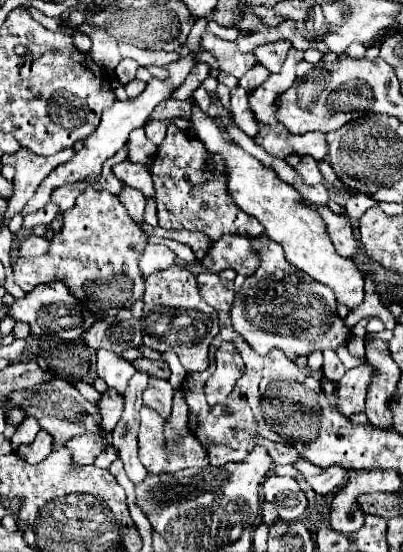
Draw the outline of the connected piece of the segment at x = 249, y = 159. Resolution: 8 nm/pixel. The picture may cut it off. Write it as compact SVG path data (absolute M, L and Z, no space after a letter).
M193 102L193 114L189 118L189 124L195 130L197 138L203 142L203 146L211 158L215 154L223 156L225 174L227 174L227 192L233 198L233 202L243 212L255 216L261 222L261 226L265 228L265 234L283 246L285 258L293 266L307 272L313 280L333 288L339 304L345 304L349 310L357 308L365 294L365 290L363 290L365 278L353 260L337 254L337 250L333 248L333 242L329 240L325 222L321 220L321 216L315 208L301 202L301 198L303 198L301 192L297 188L285 184L283 180L279 180L279 176L275 174L273 168L265 166L261 160L247 154L239 144L235 144L231 138L227 138L223 134L223 128L215 124L215 118L205 114L197 106L197 102Z

